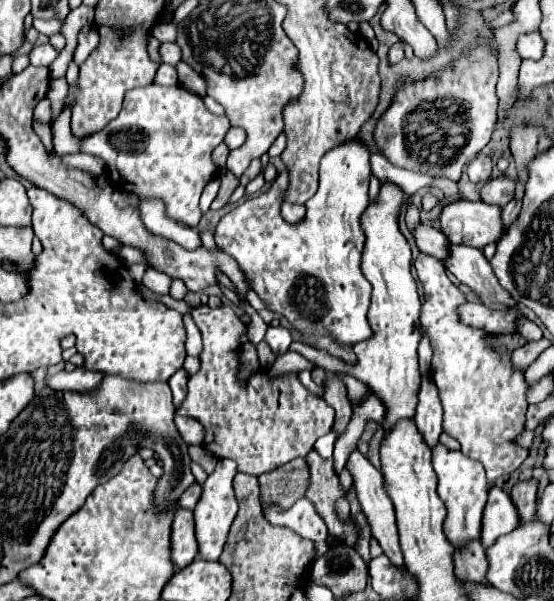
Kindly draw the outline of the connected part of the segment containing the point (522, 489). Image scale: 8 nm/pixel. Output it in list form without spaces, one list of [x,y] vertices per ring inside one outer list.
[[[530,479],[530,481],[522,481],[516,483],[510,491],[512,503],[518,511],[520,523],[528,523],[534,519],[534,507],[536,507],[536,489],[538,489],[538,481]]]

